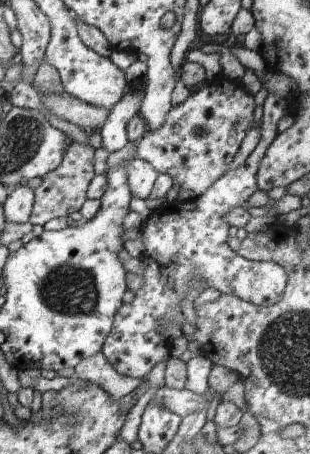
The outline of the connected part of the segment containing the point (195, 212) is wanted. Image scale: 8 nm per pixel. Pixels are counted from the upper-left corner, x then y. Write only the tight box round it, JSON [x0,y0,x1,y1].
[101,93,289,381]

